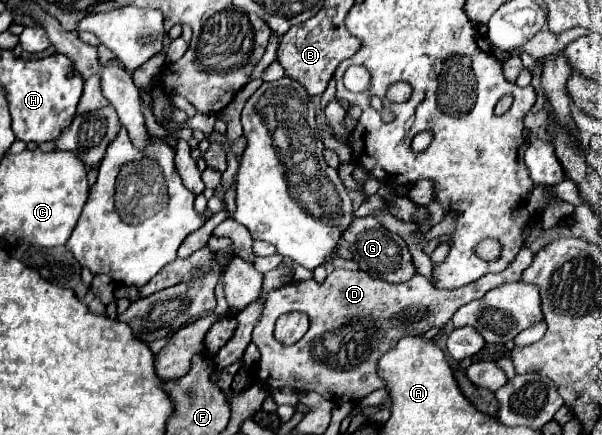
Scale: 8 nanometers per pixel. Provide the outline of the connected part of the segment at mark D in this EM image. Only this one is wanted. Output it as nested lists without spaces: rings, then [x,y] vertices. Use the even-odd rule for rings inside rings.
[[[524,246],[504,272],[486,274],[480,280],[456,290],[436,288],[420,274],[408,280],[406,286],[404,282],[390,284],[378,278],[370,278],[366,272],[344,268],[334,268],[322,284],[316,280],[284,284],[266,296],[264,312],[252,332],[252,340],[260,350],[258,378],[268,388],[292,386],[298,392],[314,390],[334,404],[358,402],[370,392],[386,386],[378,374],[376,362],[384,352],[394,348],[400,338],[422,336],[434,326],[444,326],[460,306],[482,298],[488,290],[500,284],[520,280],[522,272],[532,262],[532,256],[532,250]],[[290,310],[308,314],[310,330],[302,340],[286,346],[274,340],[274,322],[278,316]],[[336,342],[340,342],[338,348],[334,346]]]

